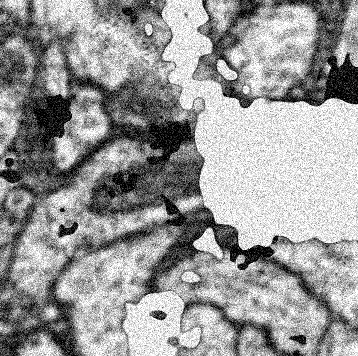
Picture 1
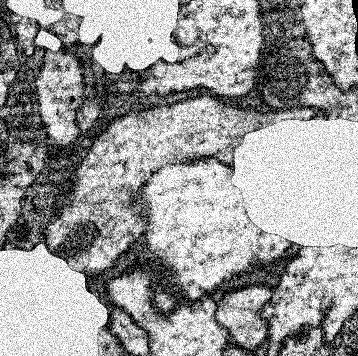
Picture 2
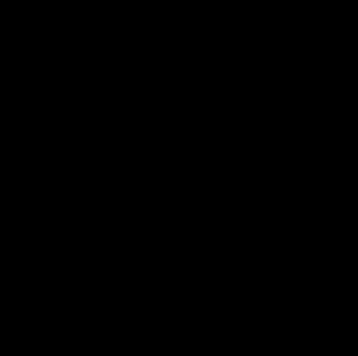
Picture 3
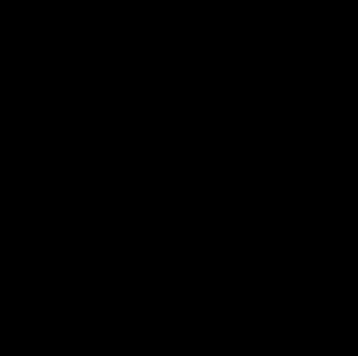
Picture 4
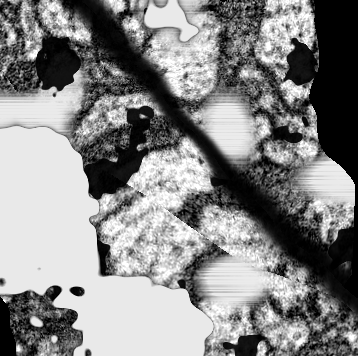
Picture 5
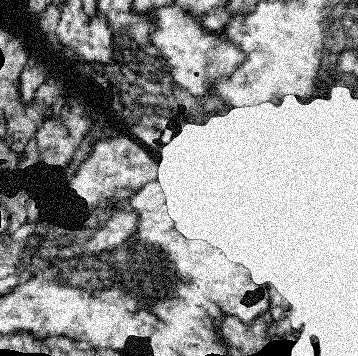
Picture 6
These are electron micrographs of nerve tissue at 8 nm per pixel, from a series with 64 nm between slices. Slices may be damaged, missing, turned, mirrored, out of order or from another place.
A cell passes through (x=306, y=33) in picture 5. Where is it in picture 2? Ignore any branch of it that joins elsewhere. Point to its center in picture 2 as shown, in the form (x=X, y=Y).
(x=339, y=12)

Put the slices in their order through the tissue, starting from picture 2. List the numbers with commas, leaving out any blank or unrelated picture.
2, 6, 5, 1

